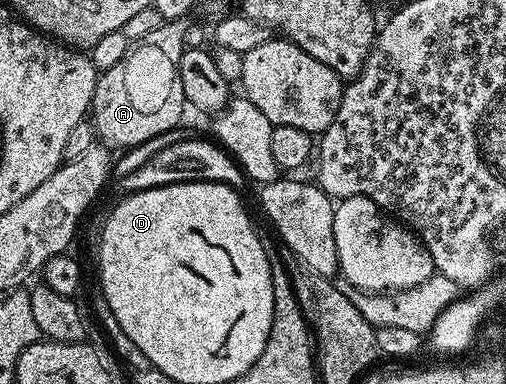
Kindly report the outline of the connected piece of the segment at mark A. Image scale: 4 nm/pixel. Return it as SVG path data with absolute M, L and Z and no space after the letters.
M173 19L170 21L164 21L160 27L153 29L153 33L149 33L145 37L134 40L128 46L125 57L121 57L121 61L117 61L117 65L113 65L113 69L102 72L95 80L95 92L91 98L91 110L89 112L89 122L95 129L95 133L100 144L106 145L108 148L116 149L130 149L141 145L142 143L148 143L150 139L157 139L166 136L166 131L171 131L179 122L183 119L183 107L188 106L185 92L182 88L181 73L179 72L179 62L181 61L182 53L185 50L185 44L183 38L187 32L188 24L181 19Z

